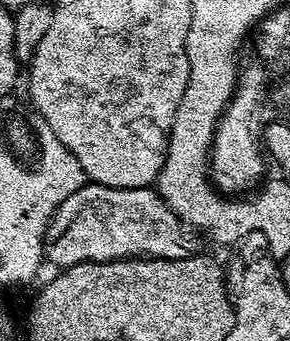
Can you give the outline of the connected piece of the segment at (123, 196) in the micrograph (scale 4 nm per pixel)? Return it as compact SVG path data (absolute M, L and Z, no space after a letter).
M87 183L80 187L80 191L76 191L72 195L68 195L68 199L64 199L64 203L60 203L60 207L52 215L52 219L46 228L46 234L42 240L42 251L45 260L50 260L52 264L58 265L59 270L65 271L71 269L74 265L79 265L85 261L125 261L132 257L163 257L164 259L184 259L191 256L194 241L190 238L191 230L182 224L180 218L174 214L166 205L166 200L158 194L153 188L144 189L121 189L120 187L108 187L107 185L95 185Z

